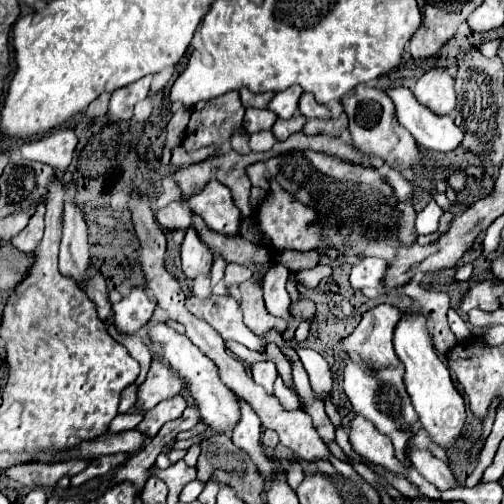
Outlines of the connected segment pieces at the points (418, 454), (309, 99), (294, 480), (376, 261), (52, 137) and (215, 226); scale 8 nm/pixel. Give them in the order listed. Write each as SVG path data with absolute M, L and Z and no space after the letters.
M412 451L410 453L410 461L414 465L414 469L432 485L436 485L436 489L446 491L446 489L454 489L458 487L458 481L454 477L454 473L450 471L448 465L444 465L440 459L436 459L430 451Z
M302 93L300 97L300 113L306 119L330 119L332 117L326 105L320 105L312 95L306 95L306 93Z
M292 465L290 469L288 469L288 485L296 491L298 489L298 485L304 481L304 473L302 473L302 467L300 465Z
M364 257L358 265L352 267L350 273L350 285L354 289L378 289L382 291L386 287L386 267L388 261L380 257Z
M72 129L52 131L50 135L42 137L40 141L22 145L22 157L28 161L38 161L54 167L58 173L66 171L66 167L72 163L74 149L76 149L76 135Z
M218 181L208 183L198 195L192 195L188 201L188 207L202 215L206 225L222 235L238 235L240 233L240 223L242 223L242 213L238 211L232 193L228 187L224 187Z

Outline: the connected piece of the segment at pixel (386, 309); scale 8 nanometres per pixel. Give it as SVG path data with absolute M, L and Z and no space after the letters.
M376 305L362 315L352 335L342 339L342 349L354 353L370 367L398 367L394 351L394 327L402 319L402 311L394 305Z

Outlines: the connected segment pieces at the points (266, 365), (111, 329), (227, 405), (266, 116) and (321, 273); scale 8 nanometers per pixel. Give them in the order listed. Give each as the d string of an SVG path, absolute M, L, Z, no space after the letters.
M260 361L260 363L250 365L250 369L252 369L252 379L254 379L254 383L262 385L266 391L272 393L274 381L276 381L276 377L278 377L276 365L274 365L272 361Z
M110 319L106 321L106 325L108 325L108 333L110 333L116 341L120 341L120 343L128 349L130 356L134 356L136 361L138 361L140 365L140 373L135 384L142 384L147 377L152 361L152 347L150 347L150 343L146 343L146 335L132 335L132 337L124 337L124 335L120 335L120 333L116 331L116 327L114 327L114 323L112 323Z
M158 323L154 327L148 327L148 335L154 343L154 351L158 355L162 355L172 365L172 369L176 369L186 379L188 389L200 407L202 421L210 429L214 429L216 433L234 431L234 427L238 425L238 419L240 419L240 401L234 391L222 383L222 379L218 375L218 367L186 335L176 333L166 323Z
M246 109L246 115L244 115L244 129L248 133L258 133L258 131L266 131L266 129L272 129L274 121L278 119L278 115L274 115L274 111L270 109Z
M318 263L314 269L308 271L298 271L296 273L296 281L302 281L306 287L316 287L324 277L328 277L332 273L330 265L322 265Z

